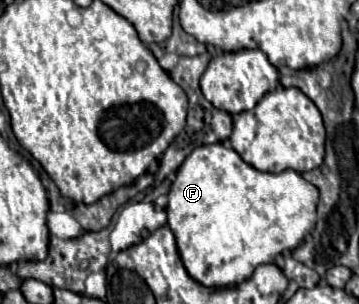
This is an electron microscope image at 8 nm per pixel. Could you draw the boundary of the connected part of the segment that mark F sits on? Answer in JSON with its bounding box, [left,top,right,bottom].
[168,144,318,288]

